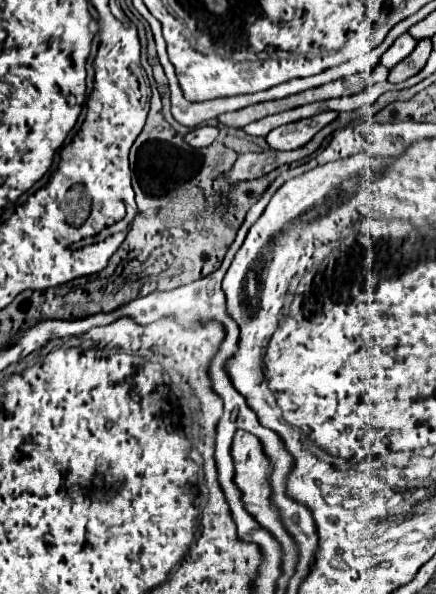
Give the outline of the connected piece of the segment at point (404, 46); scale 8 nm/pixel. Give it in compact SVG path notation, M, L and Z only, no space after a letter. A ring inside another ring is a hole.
M401 34L391 44L391 48L381 56L381 64L387 66L387 68L393 68L397 62L401 62L403 58L407 58L407 54L411 54L411 50L413 50L415 44L417 44L417 40L411 38L411 34Z

